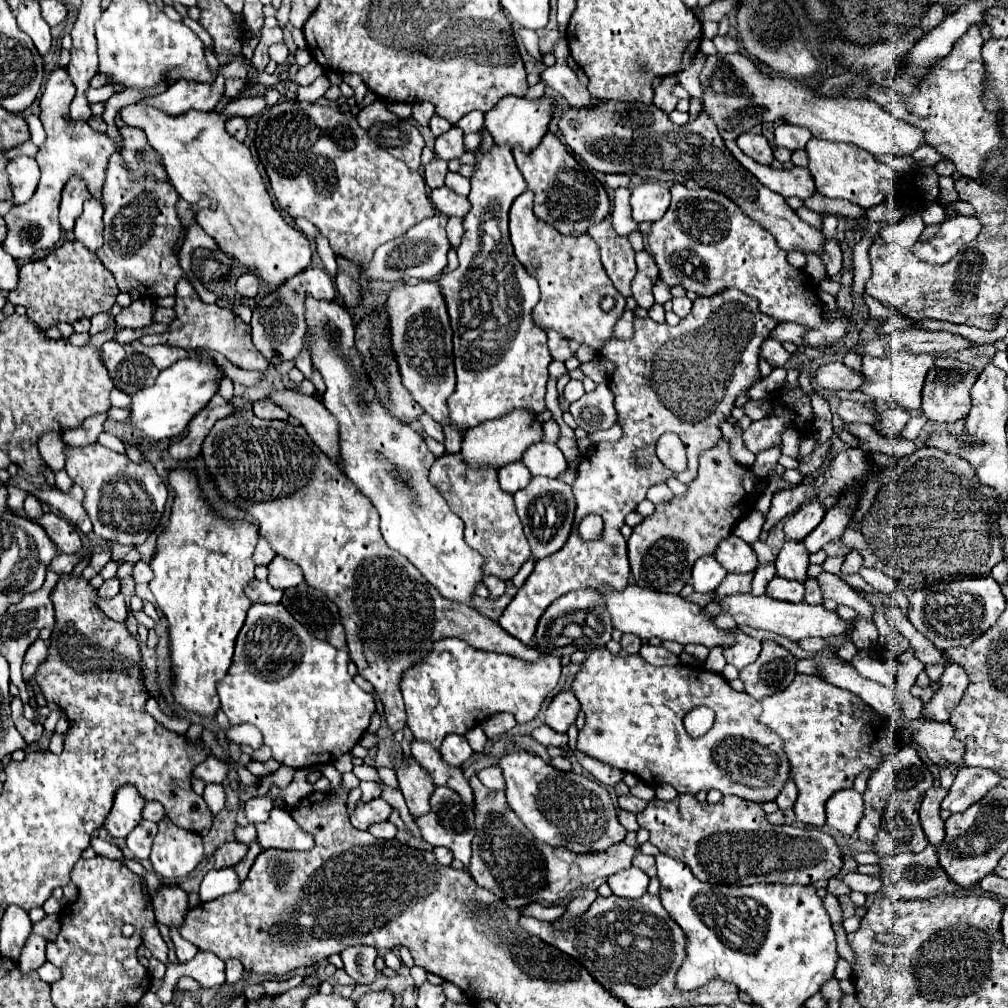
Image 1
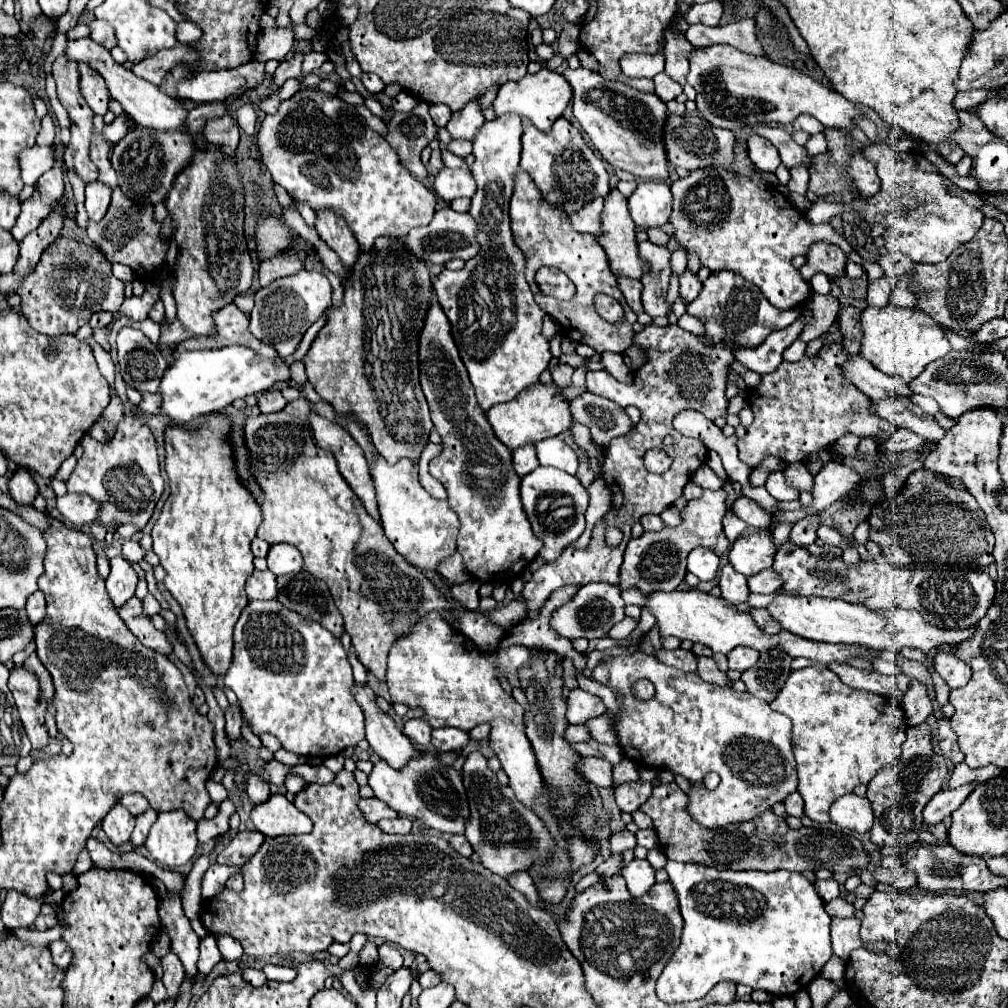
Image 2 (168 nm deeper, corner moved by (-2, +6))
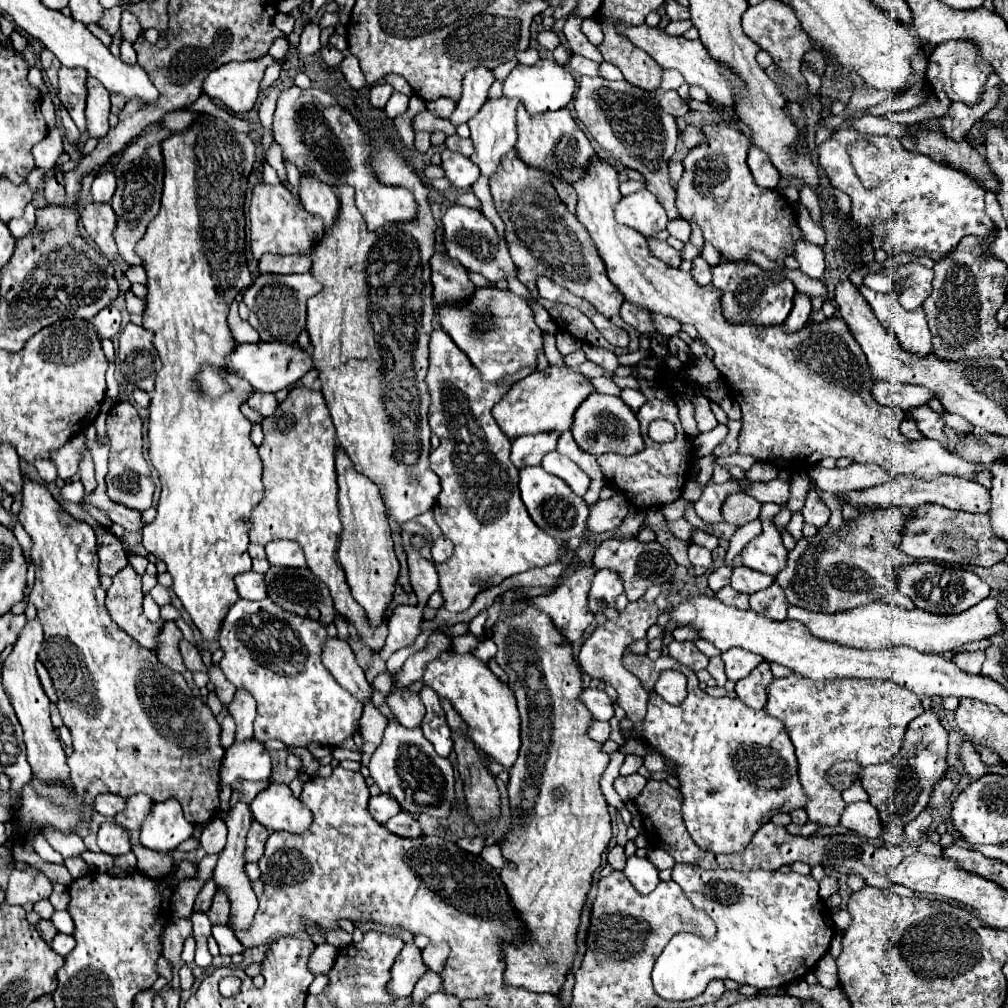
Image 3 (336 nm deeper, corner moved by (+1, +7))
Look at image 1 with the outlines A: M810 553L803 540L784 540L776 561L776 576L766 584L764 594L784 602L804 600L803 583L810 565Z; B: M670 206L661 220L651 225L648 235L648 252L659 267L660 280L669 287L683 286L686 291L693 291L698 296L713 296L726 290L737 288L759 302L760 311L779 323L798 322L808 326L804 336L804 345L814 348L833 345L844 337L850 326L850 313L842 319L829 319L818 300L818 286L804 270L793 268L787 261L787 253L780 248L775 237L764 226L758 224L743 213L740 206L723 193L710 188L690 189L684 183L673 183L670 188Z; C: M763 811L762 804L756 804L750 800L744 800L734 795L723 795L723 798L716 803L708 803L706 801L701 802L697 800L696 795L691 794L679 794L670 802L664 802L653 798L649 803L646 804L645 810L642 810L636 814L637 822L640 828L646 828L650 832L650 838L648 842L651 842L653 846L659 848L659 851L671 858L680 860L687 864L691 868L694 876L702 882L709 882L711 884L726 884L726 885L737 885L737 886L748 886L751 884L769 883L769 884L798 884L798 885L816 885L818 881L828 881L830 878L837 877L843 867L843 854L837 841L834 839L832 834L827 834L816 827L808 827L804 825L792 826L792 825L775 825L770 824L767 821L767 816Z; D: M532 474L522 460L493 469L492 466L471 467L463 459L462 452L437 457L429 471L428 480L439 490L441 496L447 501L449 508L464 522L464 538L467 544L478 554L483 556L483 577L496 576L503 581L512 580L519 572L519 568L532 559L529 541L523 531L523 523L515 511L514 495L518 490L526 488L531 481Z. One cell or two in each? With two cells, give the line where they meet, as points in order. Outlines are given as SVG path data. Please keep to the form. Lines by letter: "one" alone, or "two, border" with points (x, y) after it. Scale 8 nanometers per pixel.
A: two, border (776, 575), (797, 579), (801, 583)
B: one
C: one
D: two, border (498, 469), (497, 478), (499, 485), (513, 495)

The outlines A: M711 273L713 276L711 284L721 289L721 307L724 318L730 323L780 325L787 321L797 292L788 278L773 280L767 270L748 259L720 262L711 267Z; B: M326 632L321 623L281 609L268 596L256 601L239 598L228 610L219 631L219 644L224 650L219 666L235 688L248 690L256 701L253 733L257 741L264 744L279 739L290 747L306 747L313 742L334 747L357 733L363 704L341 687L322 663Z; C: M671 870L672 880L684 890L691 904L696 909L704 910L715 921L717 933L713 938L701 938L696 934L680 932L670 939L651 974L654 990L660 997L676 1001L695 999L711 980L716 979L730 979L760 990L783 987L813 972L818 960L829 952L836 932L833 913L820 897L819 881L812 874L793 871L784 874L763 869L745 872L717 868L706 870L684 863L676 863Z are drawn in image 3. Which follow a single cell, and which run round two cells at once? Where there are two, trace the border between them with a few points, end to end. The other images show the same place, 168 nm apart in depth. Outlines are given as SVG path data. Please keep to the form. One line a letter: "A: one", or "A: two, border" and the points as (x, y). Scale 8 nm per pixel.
A: one
B: one
C: one

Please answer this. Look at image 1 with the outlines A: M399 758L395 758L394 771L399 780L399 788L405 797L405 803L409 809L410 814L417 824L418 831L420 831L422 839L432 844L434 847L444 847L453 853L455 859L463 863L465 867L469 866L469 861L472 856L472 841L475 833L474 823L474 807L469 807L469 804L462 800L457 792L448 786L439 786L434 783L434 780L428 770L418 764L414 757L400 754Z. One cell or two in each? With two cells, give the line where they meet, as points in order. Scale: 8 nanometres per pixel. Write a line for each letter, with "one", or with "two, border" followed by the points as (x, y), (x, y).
A: two, border (435, 784), (428, 798), (428, 810), (421, 815), (413, 817)

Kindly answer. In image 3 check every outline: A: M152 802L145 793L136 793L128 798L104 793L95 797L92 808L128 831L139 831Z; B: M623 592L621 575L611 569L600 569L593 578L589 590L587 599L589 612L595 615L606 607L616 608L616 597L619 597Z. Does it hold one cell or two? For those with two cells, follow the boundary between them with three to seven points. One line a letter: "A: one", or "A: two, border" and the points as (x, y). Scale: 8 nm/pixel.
A: two, border (125, 798), (123, 807), (112, 820)
B: one

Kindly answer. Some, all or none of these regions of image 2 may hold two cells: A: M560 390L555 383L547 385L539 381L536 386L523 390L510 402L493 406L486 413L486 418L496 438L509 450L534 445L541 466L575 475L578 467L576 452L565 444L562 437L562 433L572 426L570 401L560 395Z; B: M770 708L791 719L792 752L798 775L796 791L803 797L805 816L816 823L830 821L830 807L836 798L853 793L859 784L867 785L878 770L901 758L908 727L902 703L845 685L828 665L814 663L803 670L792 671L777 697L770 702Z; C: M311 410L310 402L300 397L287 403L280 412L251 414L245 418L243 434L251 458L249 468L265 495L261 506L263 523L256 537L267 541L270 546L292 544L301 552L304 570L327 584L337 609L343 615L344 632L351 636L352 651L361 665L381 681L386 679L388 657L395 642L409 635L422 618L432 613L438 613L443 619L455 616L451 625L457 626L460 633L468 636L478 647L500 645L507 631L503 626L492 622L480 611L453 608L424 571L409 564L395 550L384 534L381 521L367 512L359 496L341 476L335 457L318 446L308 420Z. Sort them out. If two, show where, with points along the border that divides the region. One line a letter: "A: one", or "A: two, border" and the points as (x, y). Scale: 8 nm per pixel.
A: two, border (561, 435), (557, 434), (546, 437), (537, 441), (534, 445)
B: one
C: one

